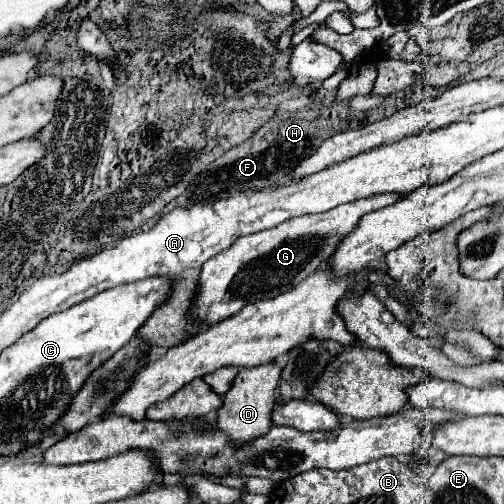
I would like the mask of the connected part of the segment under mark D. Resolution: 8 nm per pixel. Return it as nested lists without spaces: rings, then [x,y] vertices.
[[[274,362],[240,370],[234,386],[224,396],[222,408],[218,410],[218,426],[232,438],[232,442],[236,446],[266,434],[266,430],[272,426],[270,414],[272,414],[272,406],[276,402],[274,388],[278,384],[278,378],[280,378],[280,368]]]

